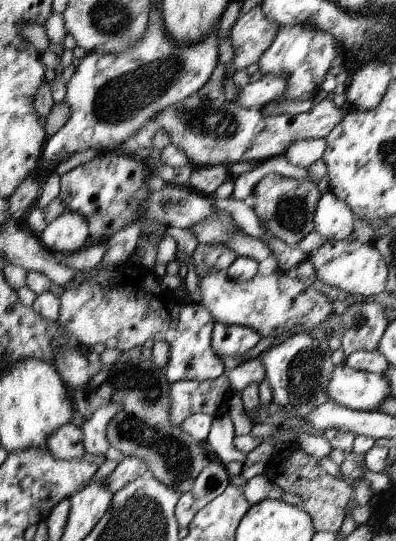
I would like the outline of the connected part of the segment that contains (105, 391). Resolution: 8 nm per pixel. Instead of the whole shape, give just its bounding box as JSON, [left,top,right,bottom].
[73,359,210,492]

